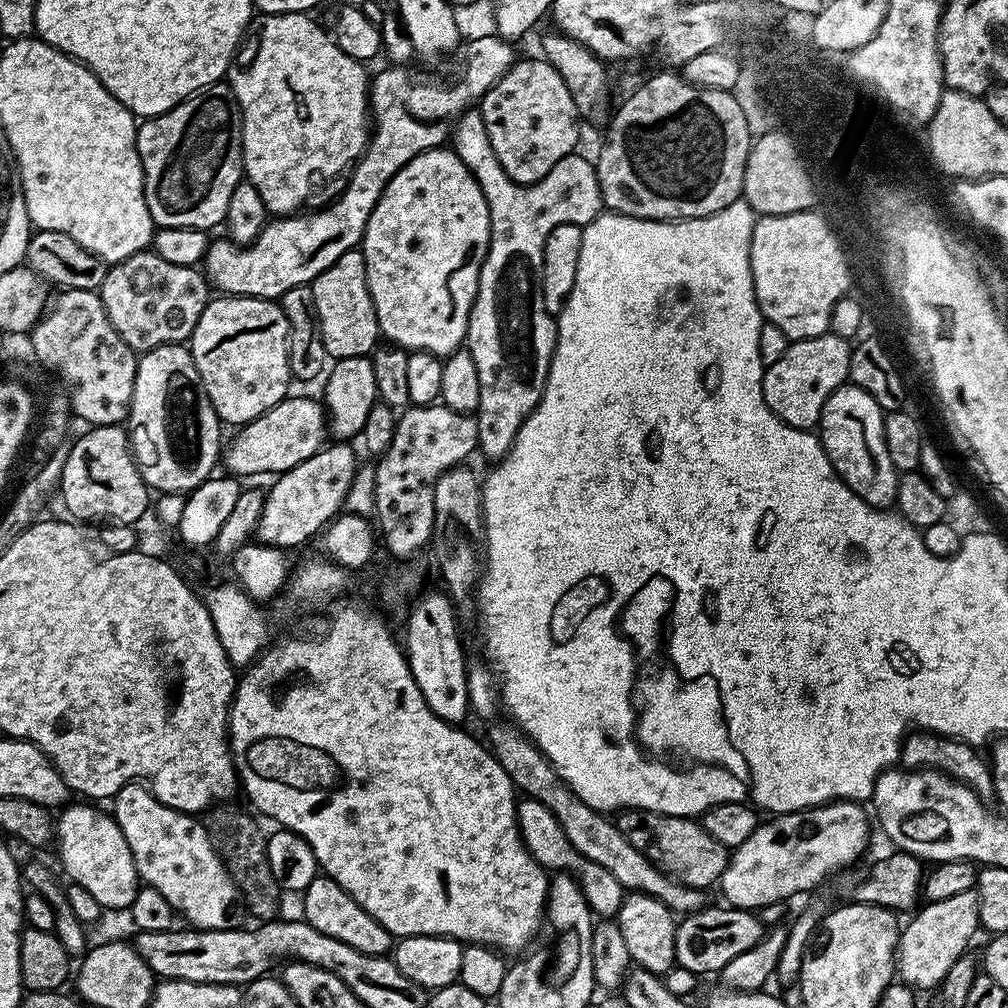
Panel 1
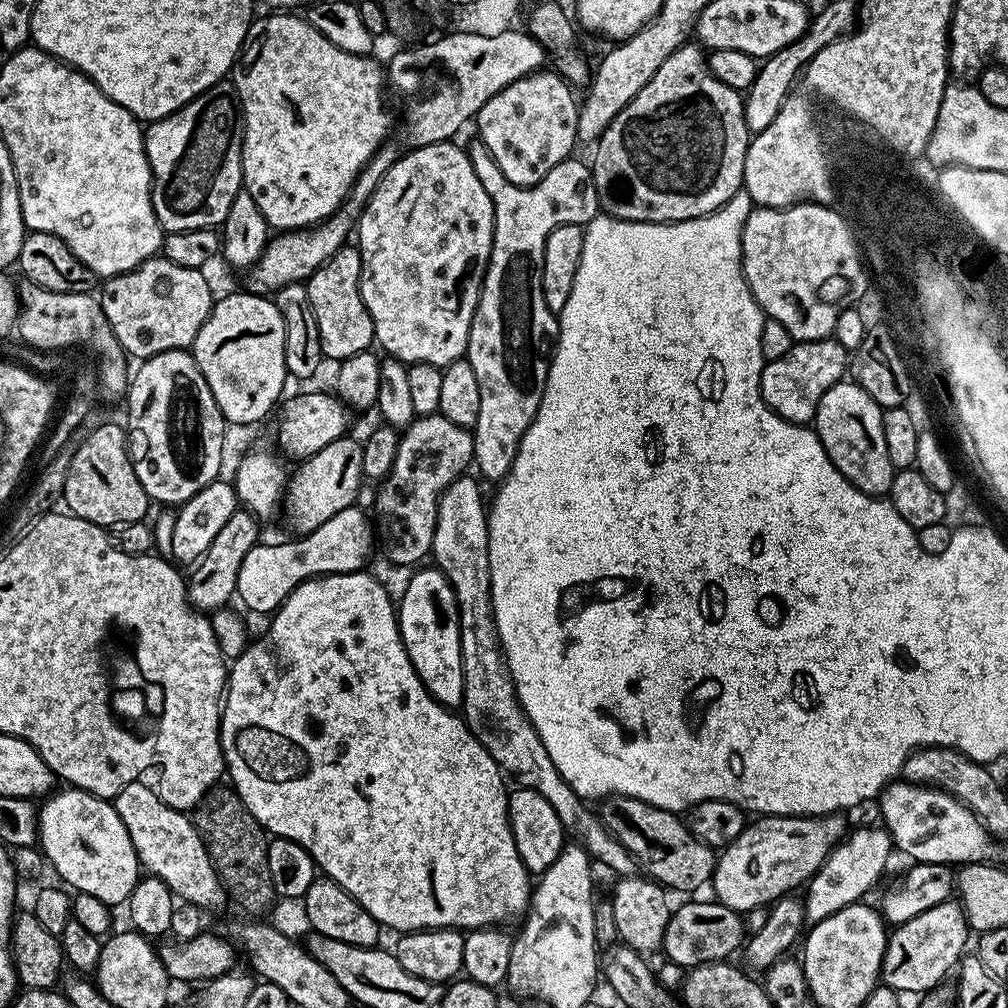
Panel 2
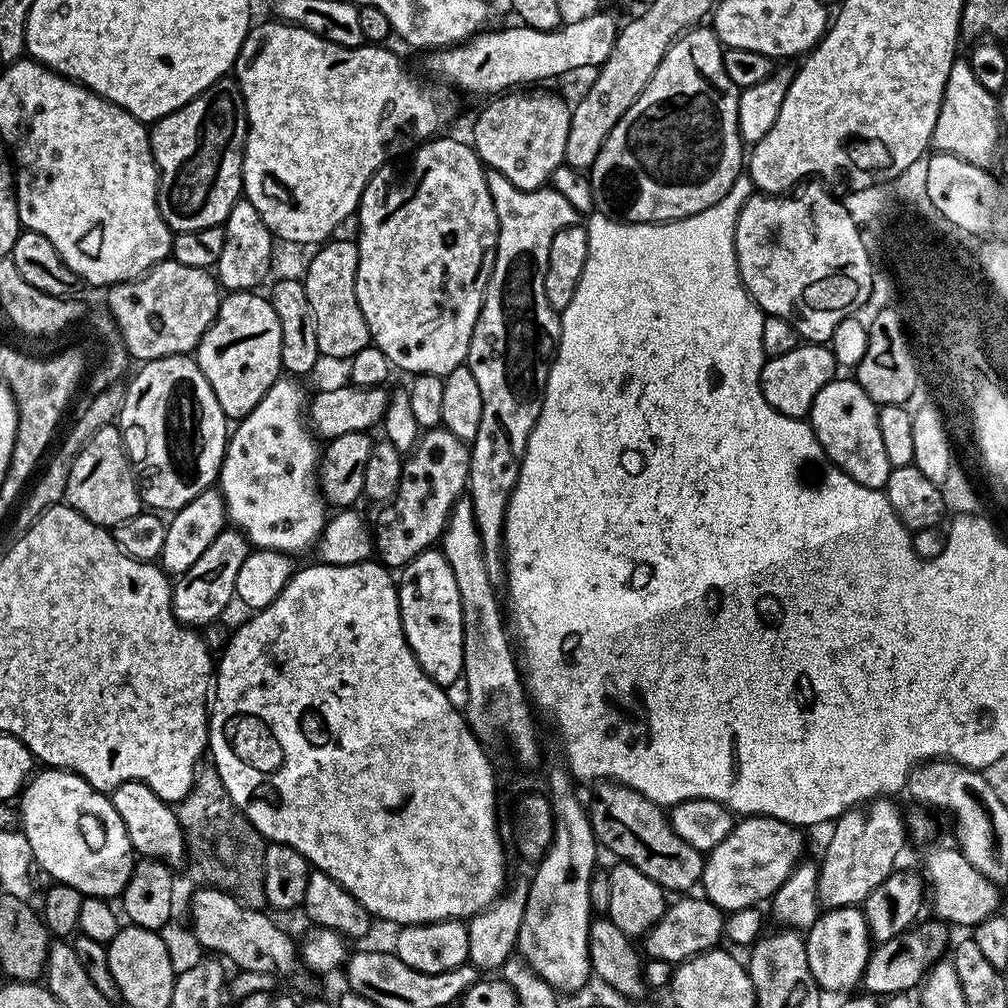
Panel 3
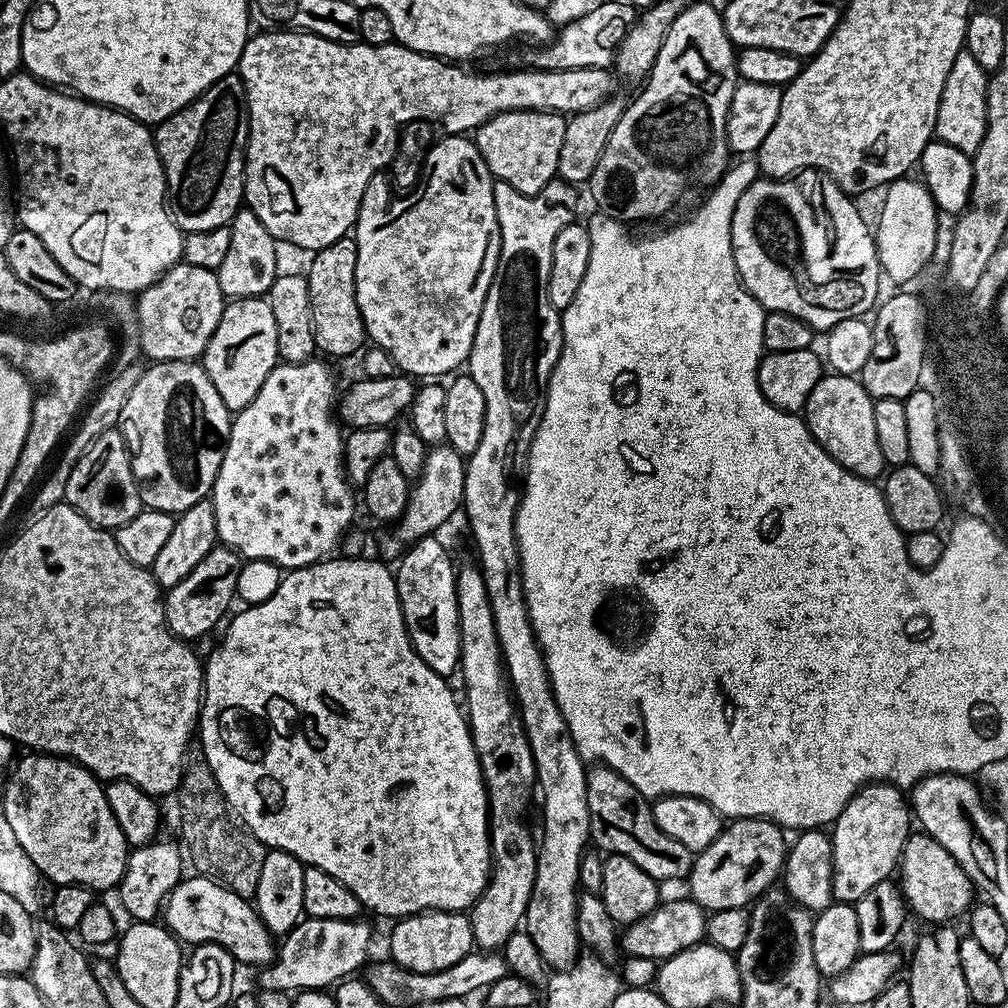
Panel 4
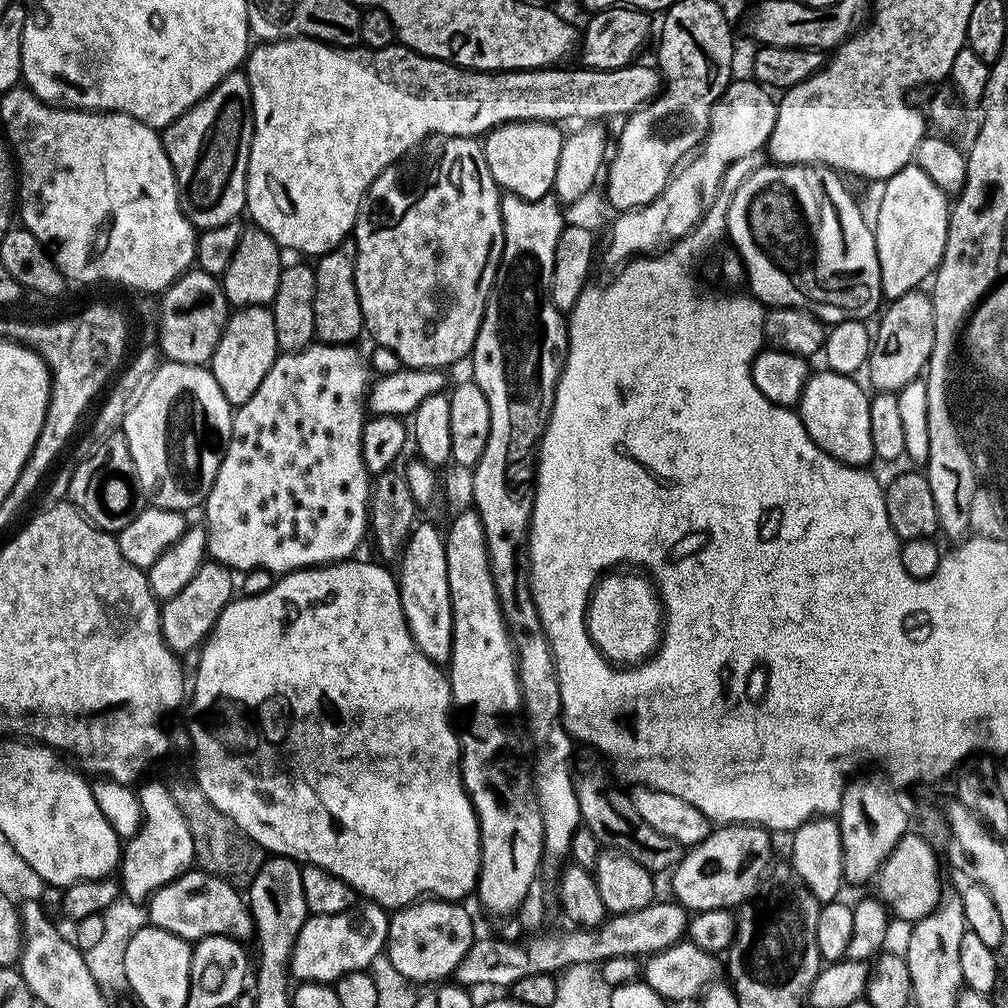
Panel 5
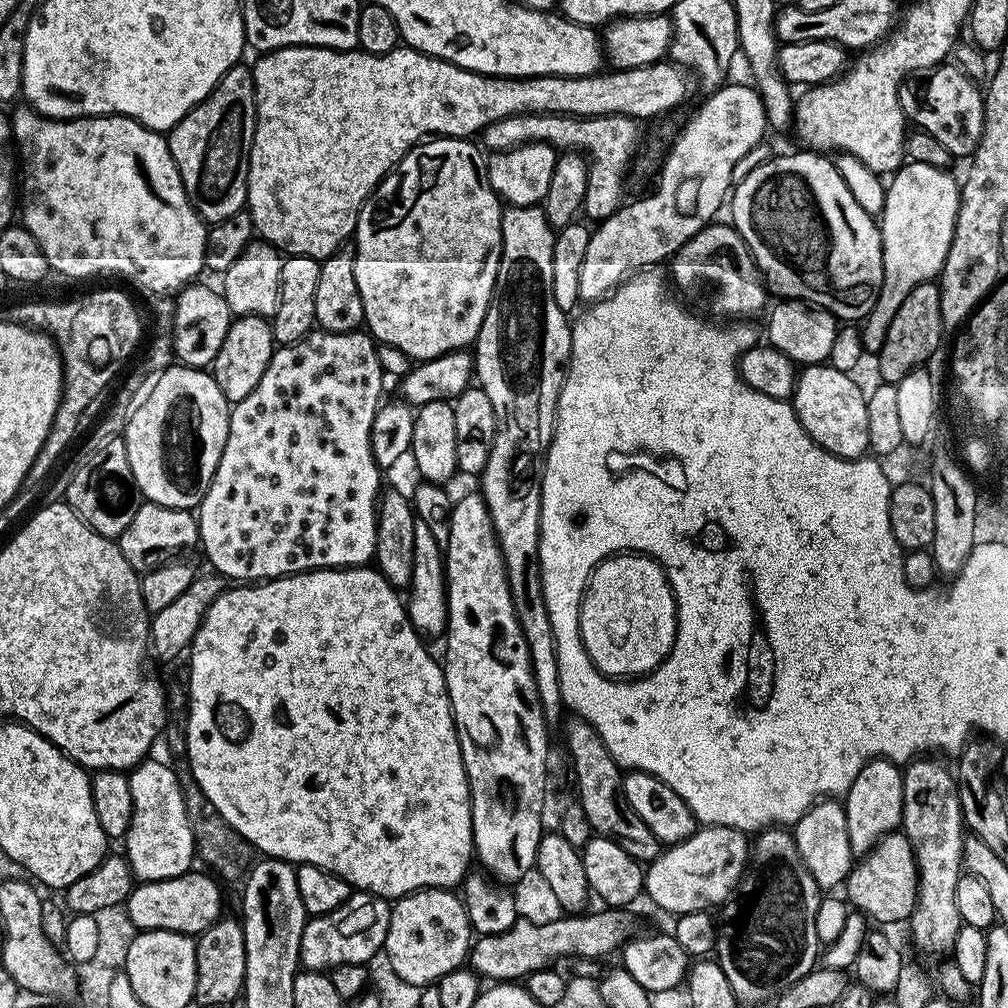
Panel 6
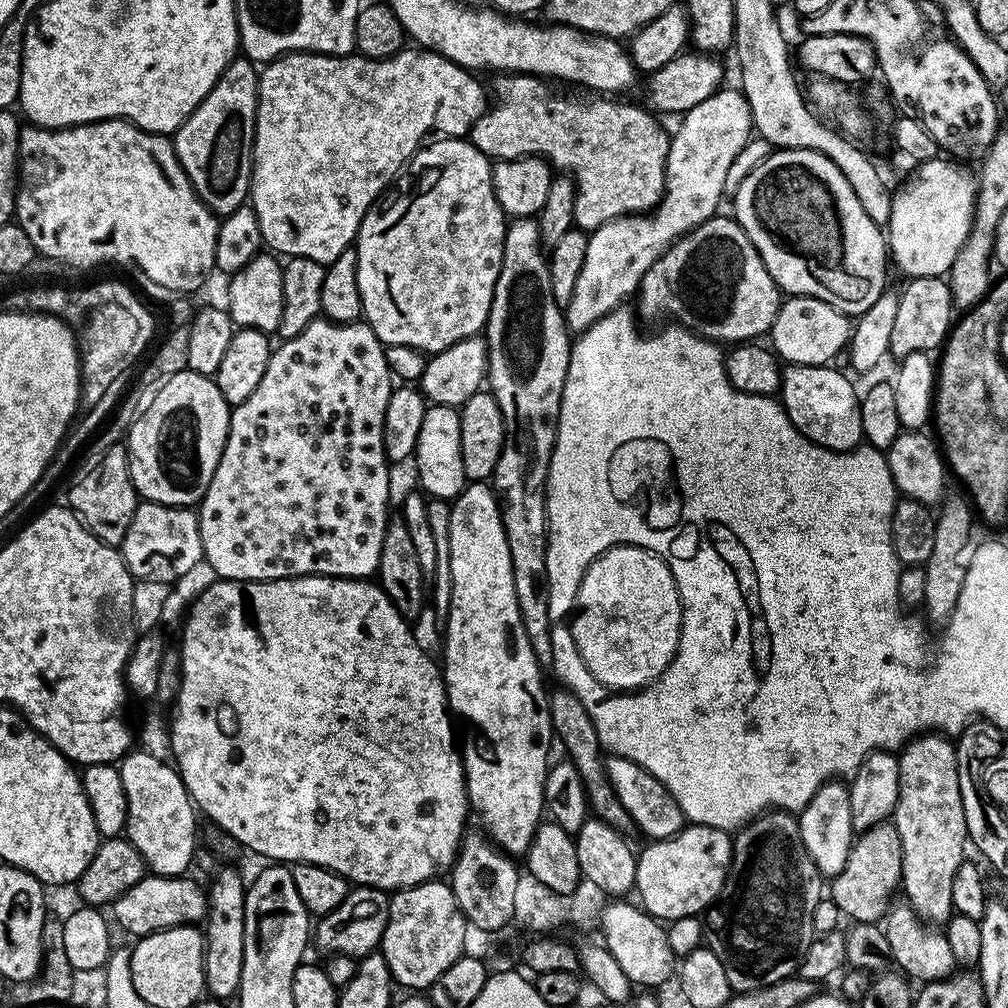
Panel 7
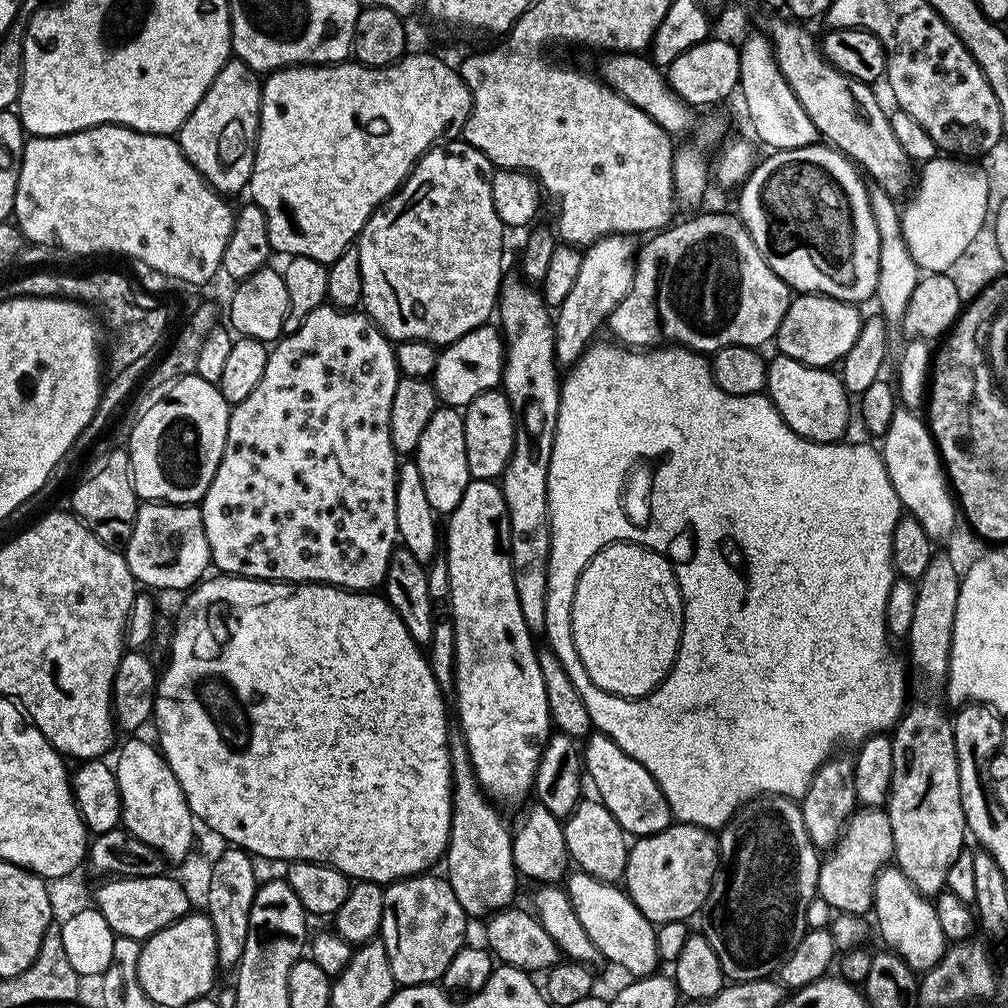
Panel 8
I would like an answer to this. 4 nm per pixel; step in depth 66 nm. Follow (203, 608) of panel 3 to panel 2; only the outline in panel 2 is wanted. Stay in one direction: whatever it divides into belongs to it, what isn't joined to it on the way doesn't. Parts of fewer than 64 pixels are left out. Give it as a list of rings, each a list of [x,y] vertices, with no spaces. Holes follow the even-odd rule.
[[[238,510],[234,514],[230,514],[230,519],[222,525],[222,530],[218,530],[214,542],[210,542],[206,554],[200,557],[195,567],[189,571],[193,572],[187,573],[188,600],[192,603],[193,608],[205,614],[211,614],[223,609],[227,605],[224,603],[236,596],[238,570],[240,570],[242,558],[246,557],[246,552],[261,539],[260,524],[261,521],[251,512]]]

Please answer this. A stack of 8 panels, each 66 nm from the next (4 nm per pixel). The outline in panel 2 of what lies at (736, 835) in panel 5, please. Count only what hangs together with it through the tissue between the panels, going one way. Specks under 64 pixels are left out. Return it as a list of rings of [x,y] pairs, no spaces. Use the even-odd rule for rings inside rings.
[[[766,816],[749,823],[734,842],[719,853],[710,888],[716,891],[719,903],[745,914],[755,907],[771,906],[782,896],[795,893],[796,887],[807,885],[829,852],[845,839],[845,817]]]

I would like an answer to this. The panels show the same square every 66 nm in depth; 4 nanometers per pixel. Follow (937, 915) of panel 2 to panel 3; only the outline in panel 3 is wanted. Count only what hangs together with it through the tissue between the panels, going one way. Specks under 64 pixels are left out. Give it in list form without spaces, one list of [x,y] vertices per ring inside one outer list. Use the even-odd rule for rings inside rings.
[[[932,918],[929,924],[917,923],[901,936],[890,938],[884,944],[876,944],[864,971],[863,991],[880,998],[911,993],[911,988],[915,989],[927,976],[928,969],[945,955],[944,947],[948,944],[948,932],[949,925]]]

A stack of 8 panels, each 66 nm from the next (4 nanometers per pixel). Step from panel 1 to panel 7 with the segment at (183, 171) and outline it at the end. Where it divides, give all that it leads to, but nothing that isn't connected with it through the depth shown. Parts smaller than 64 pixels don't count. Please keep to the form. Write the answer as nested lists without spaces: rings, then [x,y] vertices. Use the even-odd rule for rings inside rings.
[[[247,58],[231,60],[210,94],[174,133],[176,157],[186,178],[200,201],[220,218],[238,210],[250,196],[259,89],[257,65]]]

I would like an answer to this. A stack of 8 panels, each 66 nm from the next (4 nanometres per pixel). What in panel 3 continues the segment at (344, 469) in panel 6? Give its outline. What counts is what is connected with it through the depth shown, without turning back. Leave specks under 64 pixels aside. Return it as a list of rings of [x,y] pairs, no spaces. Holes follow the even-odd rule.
[[[296,378],[276,380],[266,392],[266,398],[231,429],[228,449],[224,451],[218,487],[224,496],[231,527],[243,532],[253,549],[289,554],[304,552],[317,543],[330,519],[330,508],[318,483],[322,448],[316,445],[317,437],[306,419],[306,396],[304,400],[304,388],[300,384],[303,383]]]

